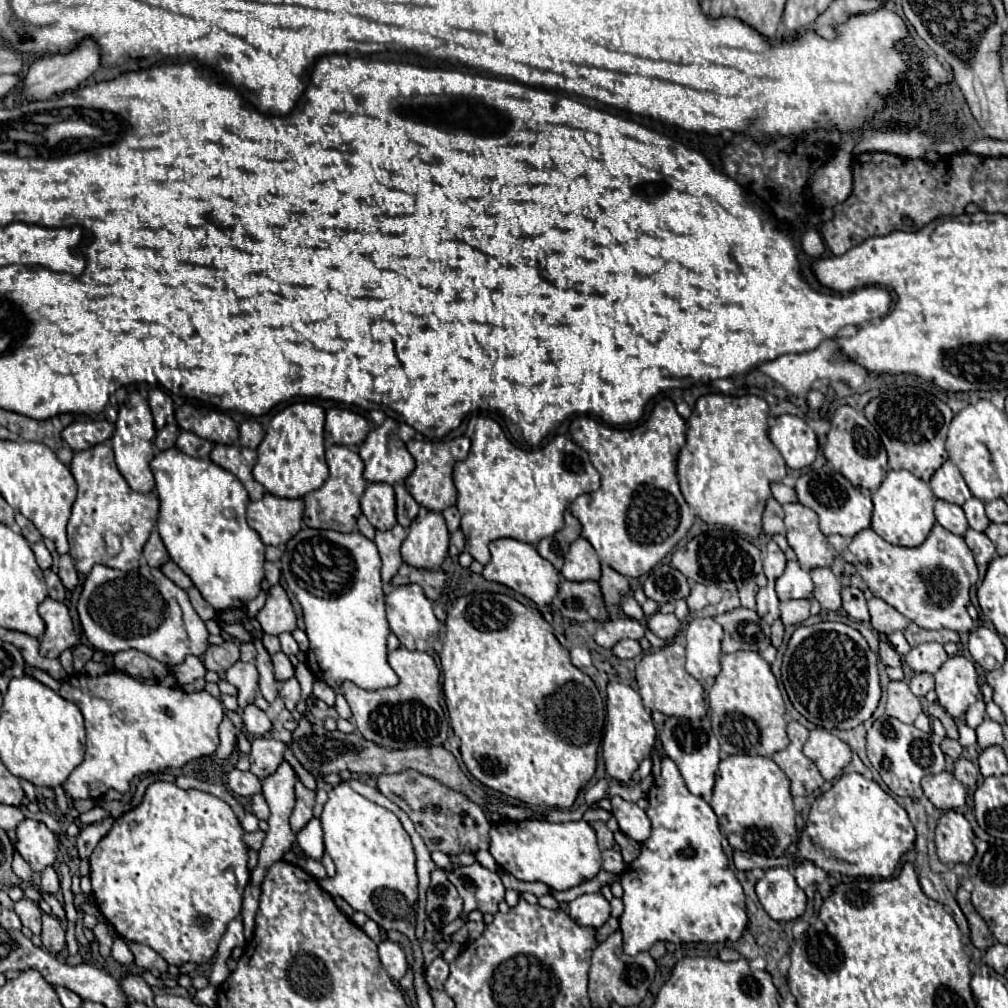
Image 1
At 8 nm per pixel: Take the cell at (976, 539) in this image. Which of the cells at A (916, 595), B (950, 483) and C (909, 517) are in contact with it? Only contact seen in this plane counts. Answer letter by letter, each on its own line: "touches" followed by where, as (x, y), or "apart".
A: touches (970, 550)
B: apart
C: apart

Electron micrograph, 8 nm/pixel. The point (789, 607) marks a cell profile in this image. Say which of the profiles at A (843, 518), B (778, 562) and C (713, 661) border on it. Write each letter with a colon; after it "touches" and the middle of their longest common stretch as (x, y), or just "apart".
A: apart
B: apart
C: apart

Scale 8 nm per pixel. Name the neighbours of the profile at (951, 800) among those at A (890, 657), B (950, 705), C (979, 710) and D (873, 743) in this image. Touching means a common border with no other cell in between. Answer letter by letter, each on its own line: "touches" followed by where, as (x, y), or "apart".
A: apart
B: apart
C: apart
D: touches (933, 773)

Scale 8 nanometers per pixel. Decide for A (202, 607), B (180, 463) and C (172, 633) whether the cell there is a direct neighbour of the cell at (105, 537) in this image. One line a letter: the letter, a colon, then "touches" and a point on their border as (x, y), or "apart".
A: apart
B: touches (159, 507)
C: touches (112, 567)

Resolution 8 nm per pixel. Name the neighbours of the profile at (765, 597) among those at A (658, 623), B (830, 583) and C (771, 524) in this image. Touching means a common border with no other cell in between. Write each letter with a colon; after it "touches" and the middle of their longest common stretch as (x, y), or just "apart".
A: apart
B: apart
C: apart

